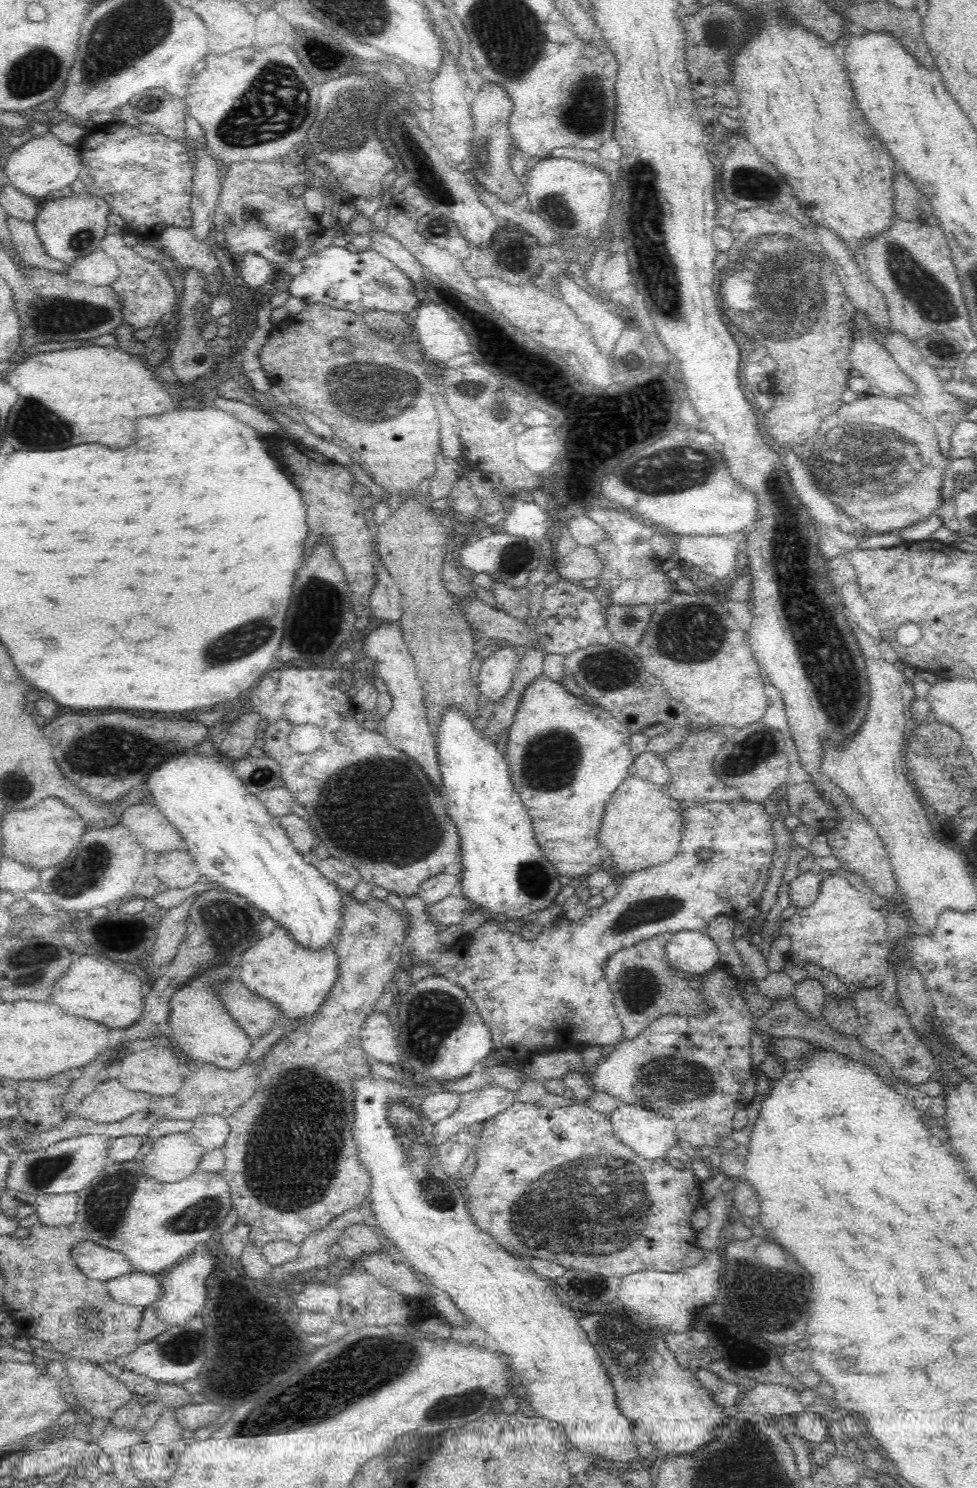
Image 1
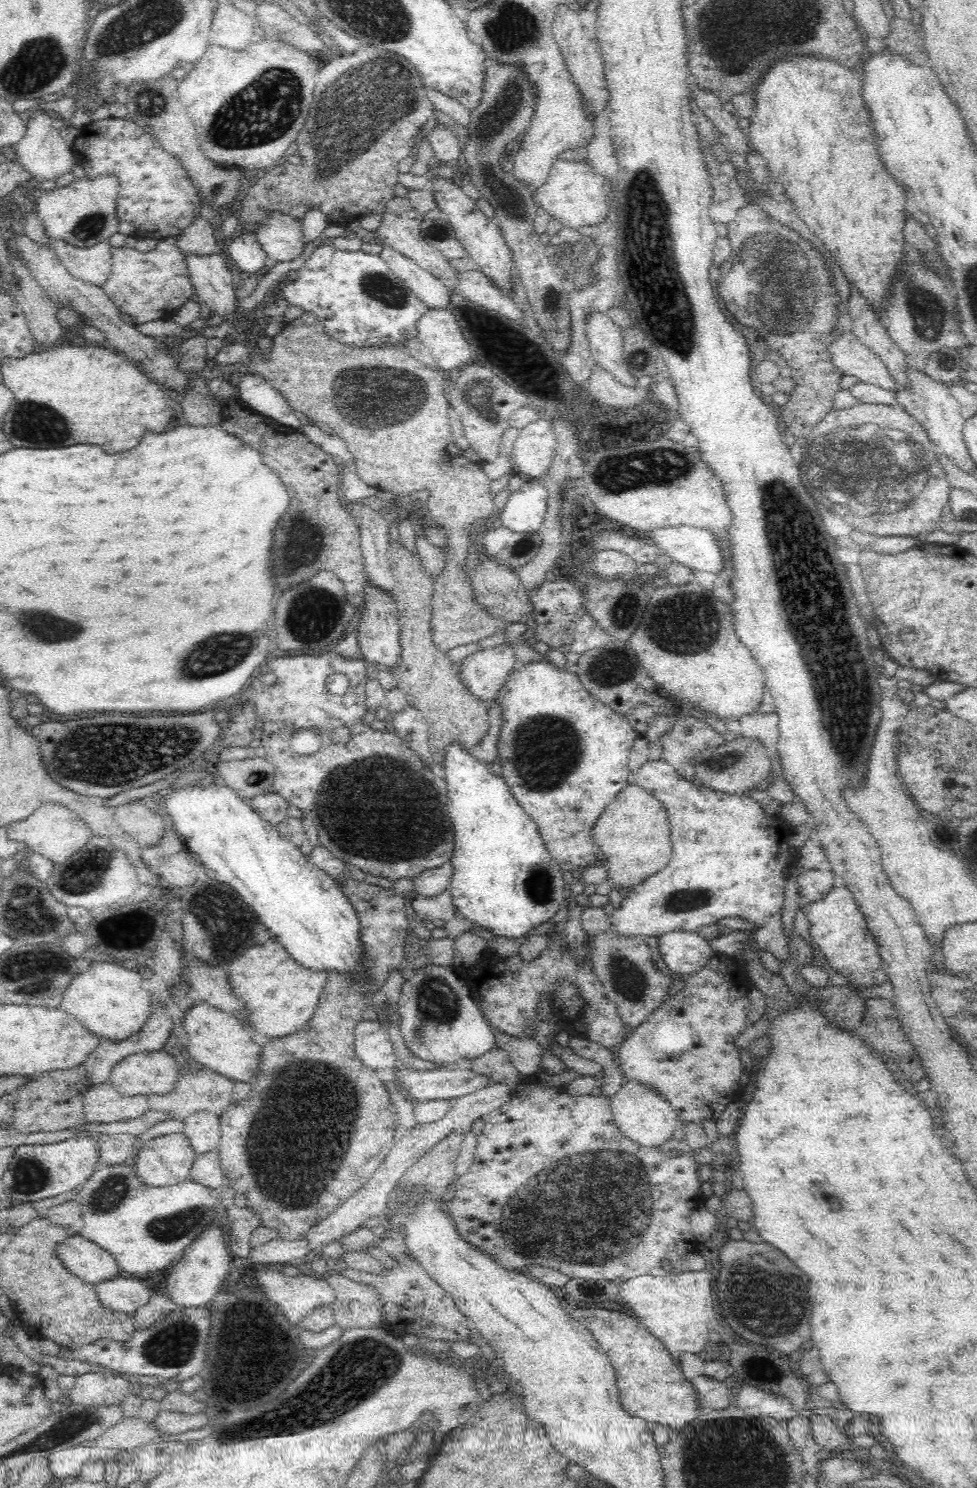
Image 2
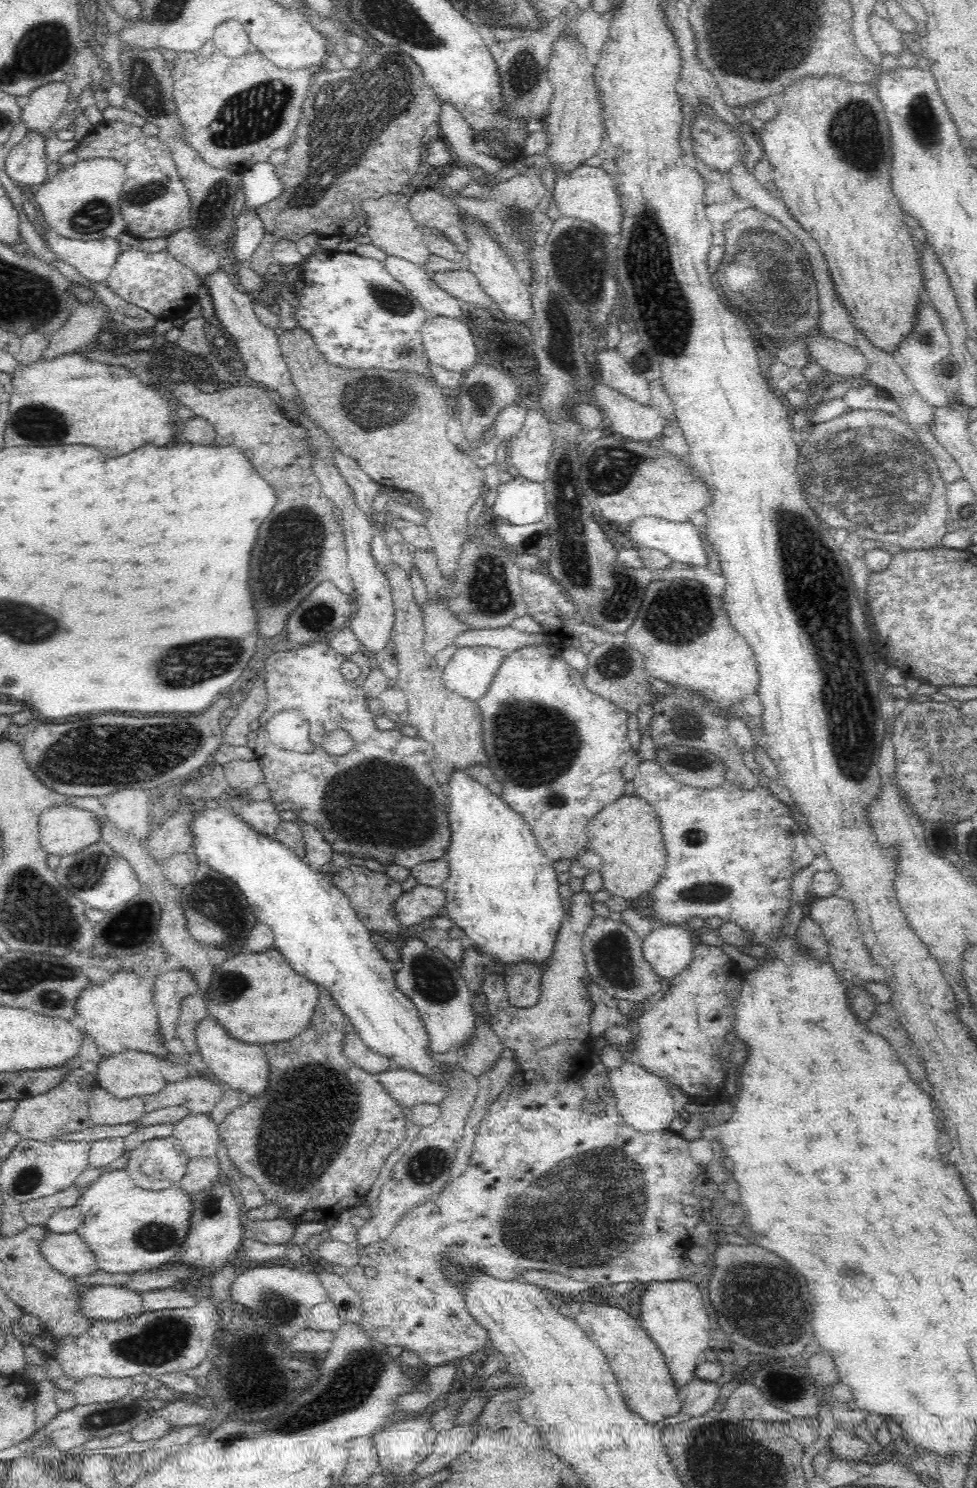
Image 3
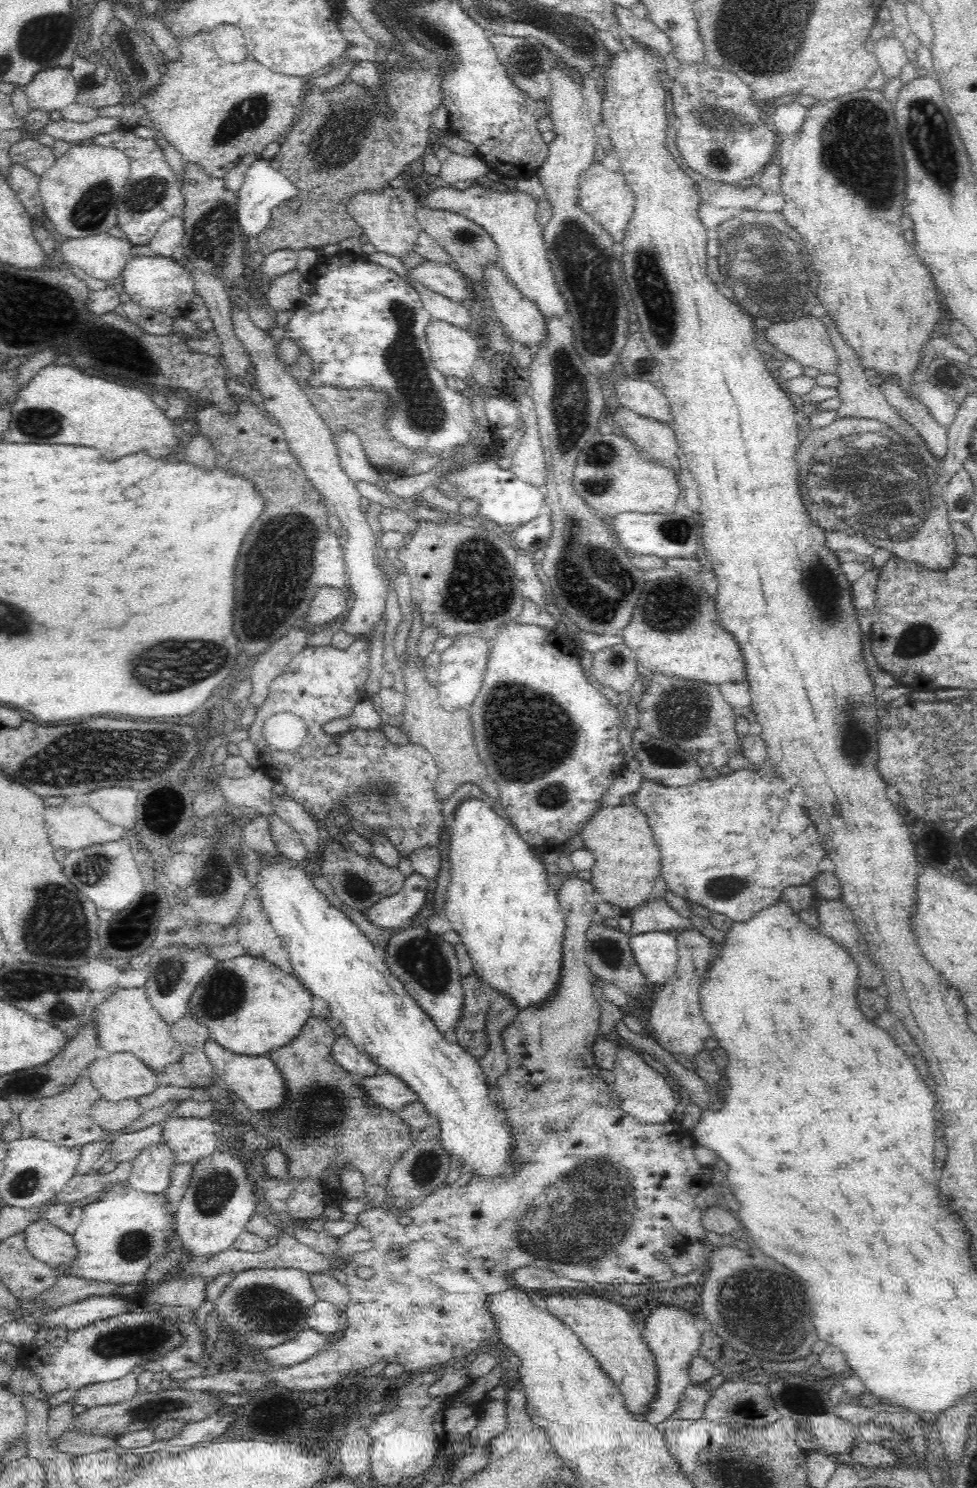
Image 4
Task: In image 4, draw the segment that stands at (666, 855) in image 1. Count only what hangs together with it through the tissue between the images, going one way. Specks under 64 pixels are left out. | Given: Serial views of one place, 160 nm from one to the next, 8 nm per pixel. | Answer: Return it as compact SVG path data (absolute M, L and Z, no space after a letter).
M633 802L602 807L587 821L580 835L583 839L583 846L592 851L596 859L592 870L590 870L590 881L599 899L610 902L611 905L616 904L623 911L634 908L634 906L637 907L641 903L644 904L650 897L654 883L661 876L660 848L654 839L646 813Z

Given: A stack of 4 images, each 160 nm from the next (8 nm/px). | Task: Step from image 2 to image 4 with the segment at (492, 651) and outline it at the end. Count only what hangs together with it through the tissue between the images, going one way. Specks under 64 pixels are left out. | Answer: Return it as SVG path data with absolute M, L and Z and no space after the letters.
M474 634L458 636L446 650L441 652L437 689L442 707L446 711L469 708L483 685L483 676L489 659L490 643Z

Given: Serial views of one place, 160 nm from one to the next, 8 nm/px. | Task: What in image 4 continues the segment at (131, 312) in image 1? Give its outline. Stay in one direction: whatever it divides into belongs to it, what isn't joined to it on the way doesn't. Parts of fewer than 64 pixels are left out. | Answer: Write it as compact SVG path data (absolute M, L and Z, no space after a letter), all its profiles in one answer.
M158 255L157 257L131 256L118 277L123 283L123 291L129 294L136 304L147 306L168 316L183 316L189 310L188 303L195 295L193 278L188 271L172 258Z

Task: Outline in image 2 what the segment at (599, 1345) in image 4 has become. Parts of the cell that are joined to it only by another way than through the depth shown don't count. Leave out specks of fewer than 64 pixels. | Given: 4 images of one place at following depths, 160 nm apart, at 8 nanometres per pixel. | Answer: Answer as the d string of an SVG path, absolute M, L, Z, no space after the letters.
M572 1310L573 1320L584 1326L607 1354L614 1367L616 1384L622 1408L630 1416L644 1419L651 1425L668 1426L679 1431L704 1410L697 1403L697 1393L691 1381L683 1376L681 1366L674 1362L666 1347L637 1319L626 1316L623 1310Z

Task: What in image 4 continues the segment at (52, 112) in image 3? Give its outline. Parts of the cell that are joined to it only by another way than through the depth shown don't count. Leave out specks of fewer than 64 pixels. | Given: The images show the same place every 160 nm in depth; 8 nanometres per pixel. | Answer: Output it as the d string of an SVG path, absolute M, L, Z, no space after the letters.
M70 69L41 70L24 88L26 100L32 111L52 112L76 102L78 87Z

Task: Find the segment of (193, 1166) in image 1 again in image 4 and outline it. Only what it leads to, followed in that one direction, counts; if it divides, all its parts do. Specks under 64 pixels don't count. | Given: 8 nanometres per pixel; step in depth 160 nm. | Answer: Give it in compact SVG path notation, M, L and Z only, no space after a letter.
M162 1139L140 1150L131 1160L131 1174L126 1182L136 1191L162 1194L170 1187L175 1166L174 1153Z

